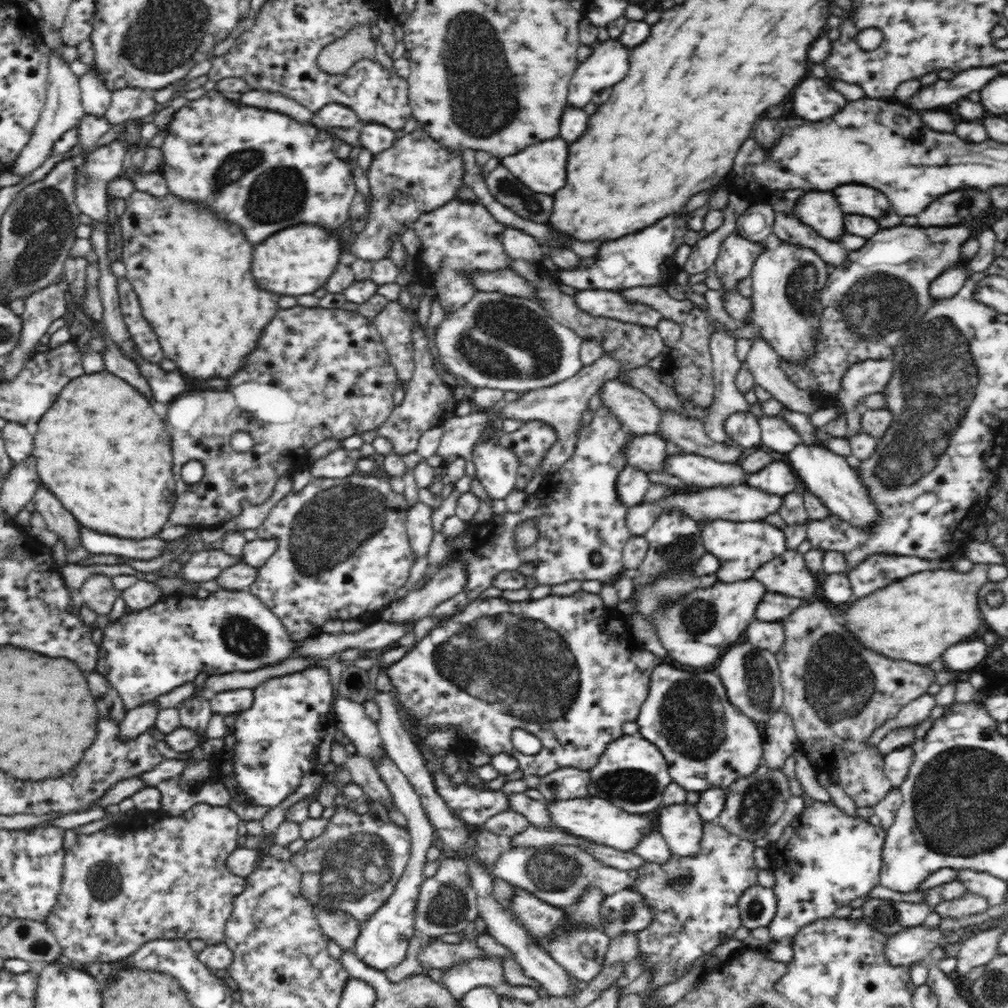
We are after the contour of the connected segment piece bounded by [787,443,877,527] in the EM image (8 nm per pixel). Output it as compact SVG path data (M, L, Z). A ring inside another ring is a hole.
M800 443L788 453L788 462L792 464L794 472L804 480L806 488L817 496L835 514L852 526L869 526L877 520L876 505L868 497L868 489L860 481L860 475L850 468L846 459L819 443Z

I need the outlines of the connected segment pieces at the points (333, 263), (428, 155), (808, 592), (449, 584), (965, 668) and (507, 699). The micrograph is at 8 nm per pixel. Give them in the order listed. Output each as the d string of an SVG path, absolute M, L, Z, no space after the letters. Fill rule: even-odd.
M315 223L310 226L298 224L288 230L280 230L266 238L254 250L252 274L256 274L256 282L264 286L264 290L272 290L281 296L300 296L300 294L314 294L328 282L332 272L338 266L340 258L340 244L324 234L324 227Z
M419 128L398 138L383 153L373 155L367 168L370 185L368 221L350 246L356 259L376 261L388 258L390 236L400 234L400 237L408 237L412 234L412 223L458 196L458 190L466 186L462 181L463 167L464 159L460 152L450 152Z
M786 550L771 562L761 564L753 579L772 593L803 601L817 596L816 576L808 569L803 555L798 551Z
M462 562L438 569L422 589L412 590L382 610L379 620L410 624L428 617L435 606L462 593L467 584L467 567Z
M970 640L950 646L940 659L956 676L961 677L980 666L986 656L988 656L988 645L983 640Z
M582 590L575 594L548 594L546 598L536 598L534 601L525 602L509 602L502 597L481 598L468 603L456 617L447 619L441 626L434 628L426 637L422 638L420 642L415 642L414 646L407 649L406 654L398 662L388 668L378 667L376 671L384 671L389 676L393 686L398 689L396 702L399 706L407 708L405 710L407 718L404 720L411 719L412 722L416 723L416 726L423 726L423 729L429 730L429 732L442 730L446 726L453 726L461 734L461 742L453 751L460 748L460 752L464 752L465 748L474 748L490 757L505 752L517 758L519 774L524 777L539 776L541 778L550 772L554 772L554 770L560 770L560 768L577 768L588 771L600 758L600 754L609 742L616 740L616 738L622 738L624 735L622 726L626 722L636 722L640 708L644 705L649 694L652 670L665 661L650 651L642 650L640 652L632 642L632 634L627 622L615 607L604 606L604 602L598 594L586 593ZM514 728L521 728L540 739L540 752L532 756L522 754L512 744L512 737L510 736L512 736Z

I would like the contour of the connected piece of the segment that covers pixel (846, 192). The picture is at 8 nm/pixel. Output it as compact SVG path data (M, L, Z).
M858 184L838 186L834 190L834 196L838 198L846 214L870 216L878 220L880 228L892 228L902 224L902 218L892 210L888 198L868 186L858 186Z

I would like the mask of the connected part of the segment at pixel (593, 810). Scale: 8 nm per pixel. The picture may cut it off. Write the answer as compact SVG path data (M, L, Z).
M590 796L572 798L572 800L556 800L556 802L546 803L545 808L548 809L549 820L552 820L554 826L564 832L611 846L622 852L632 852L640 840L657 830L654 815L630 814L603 798Z

